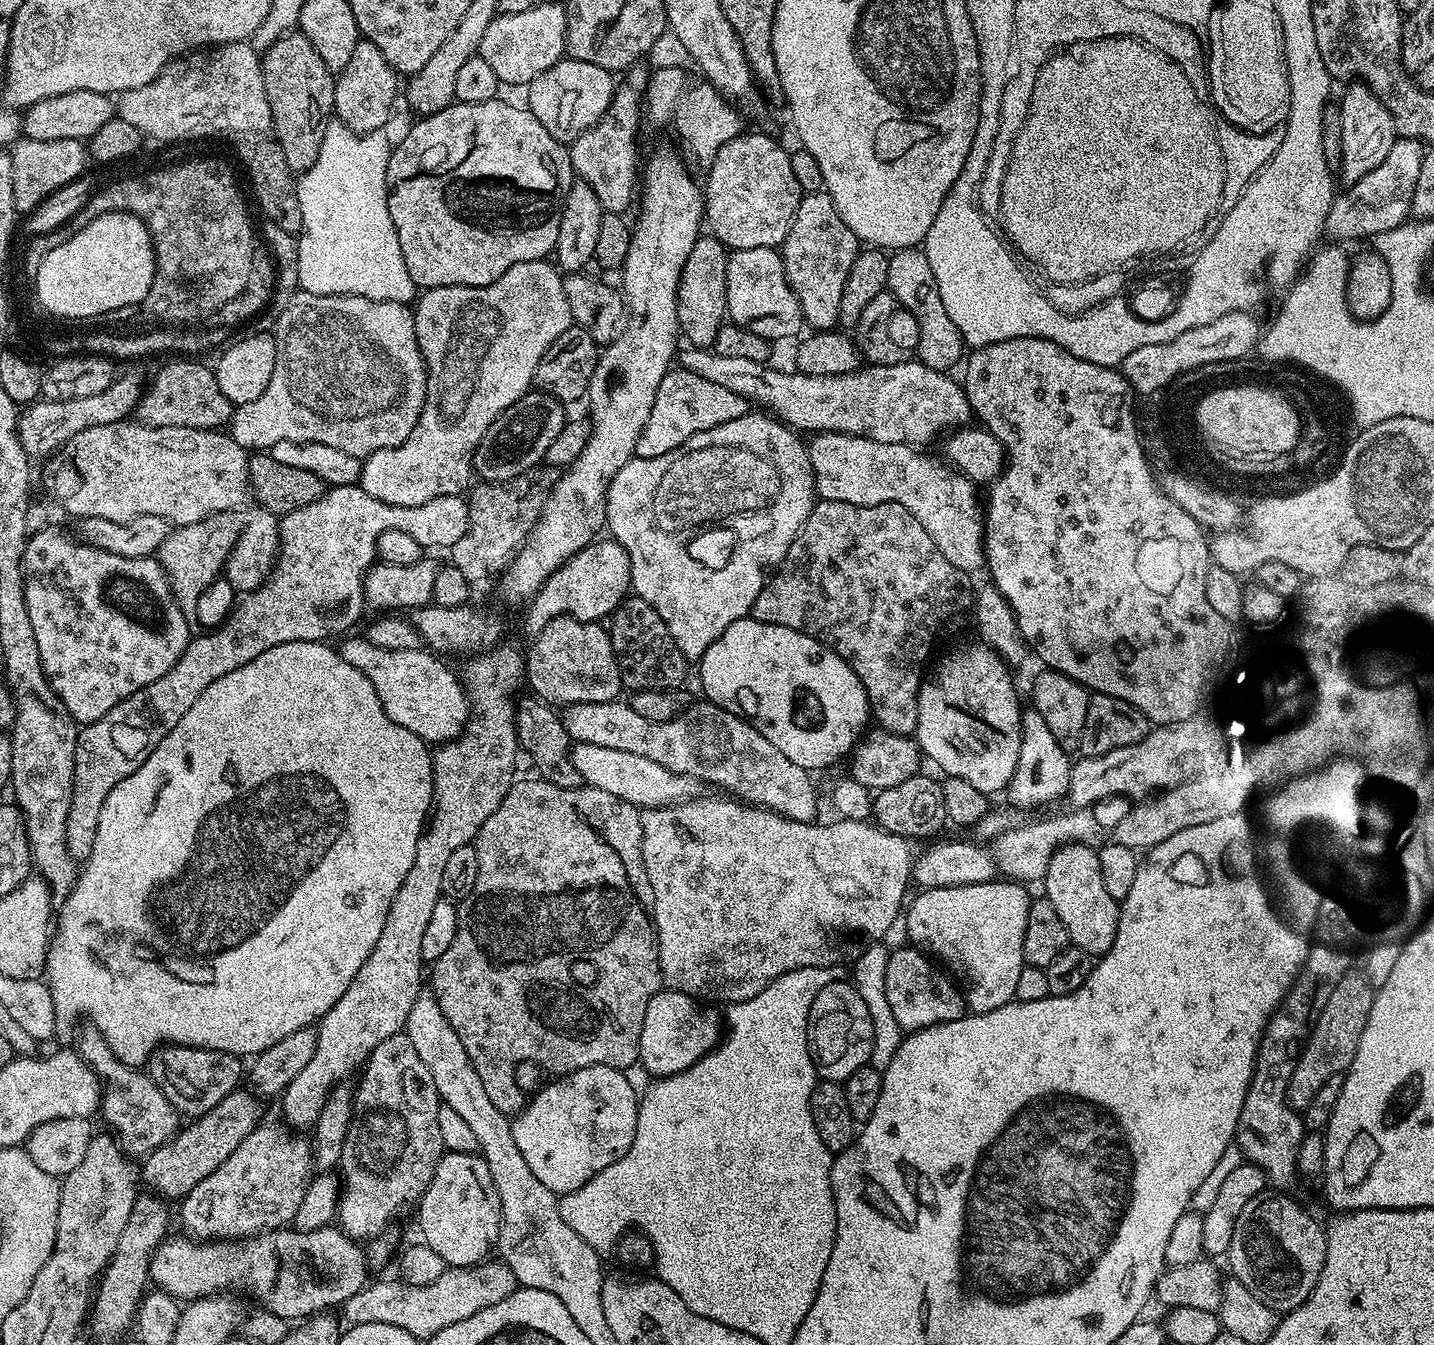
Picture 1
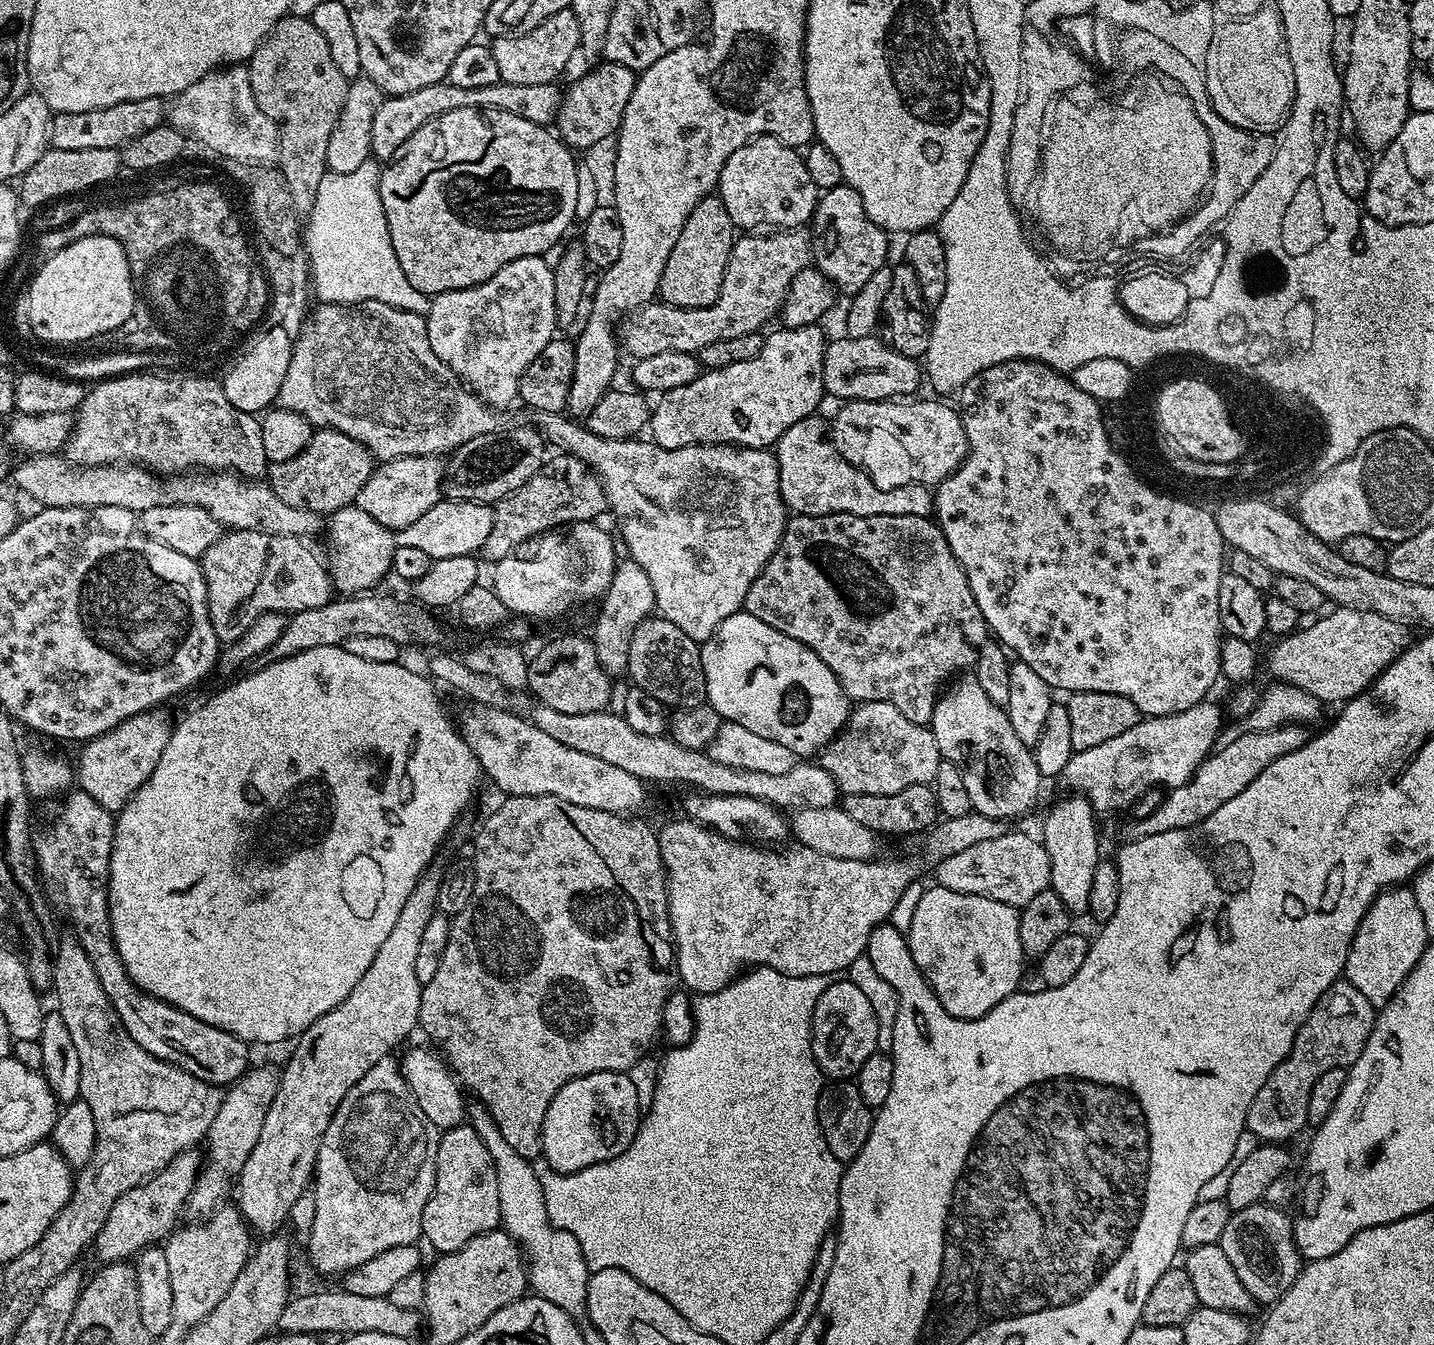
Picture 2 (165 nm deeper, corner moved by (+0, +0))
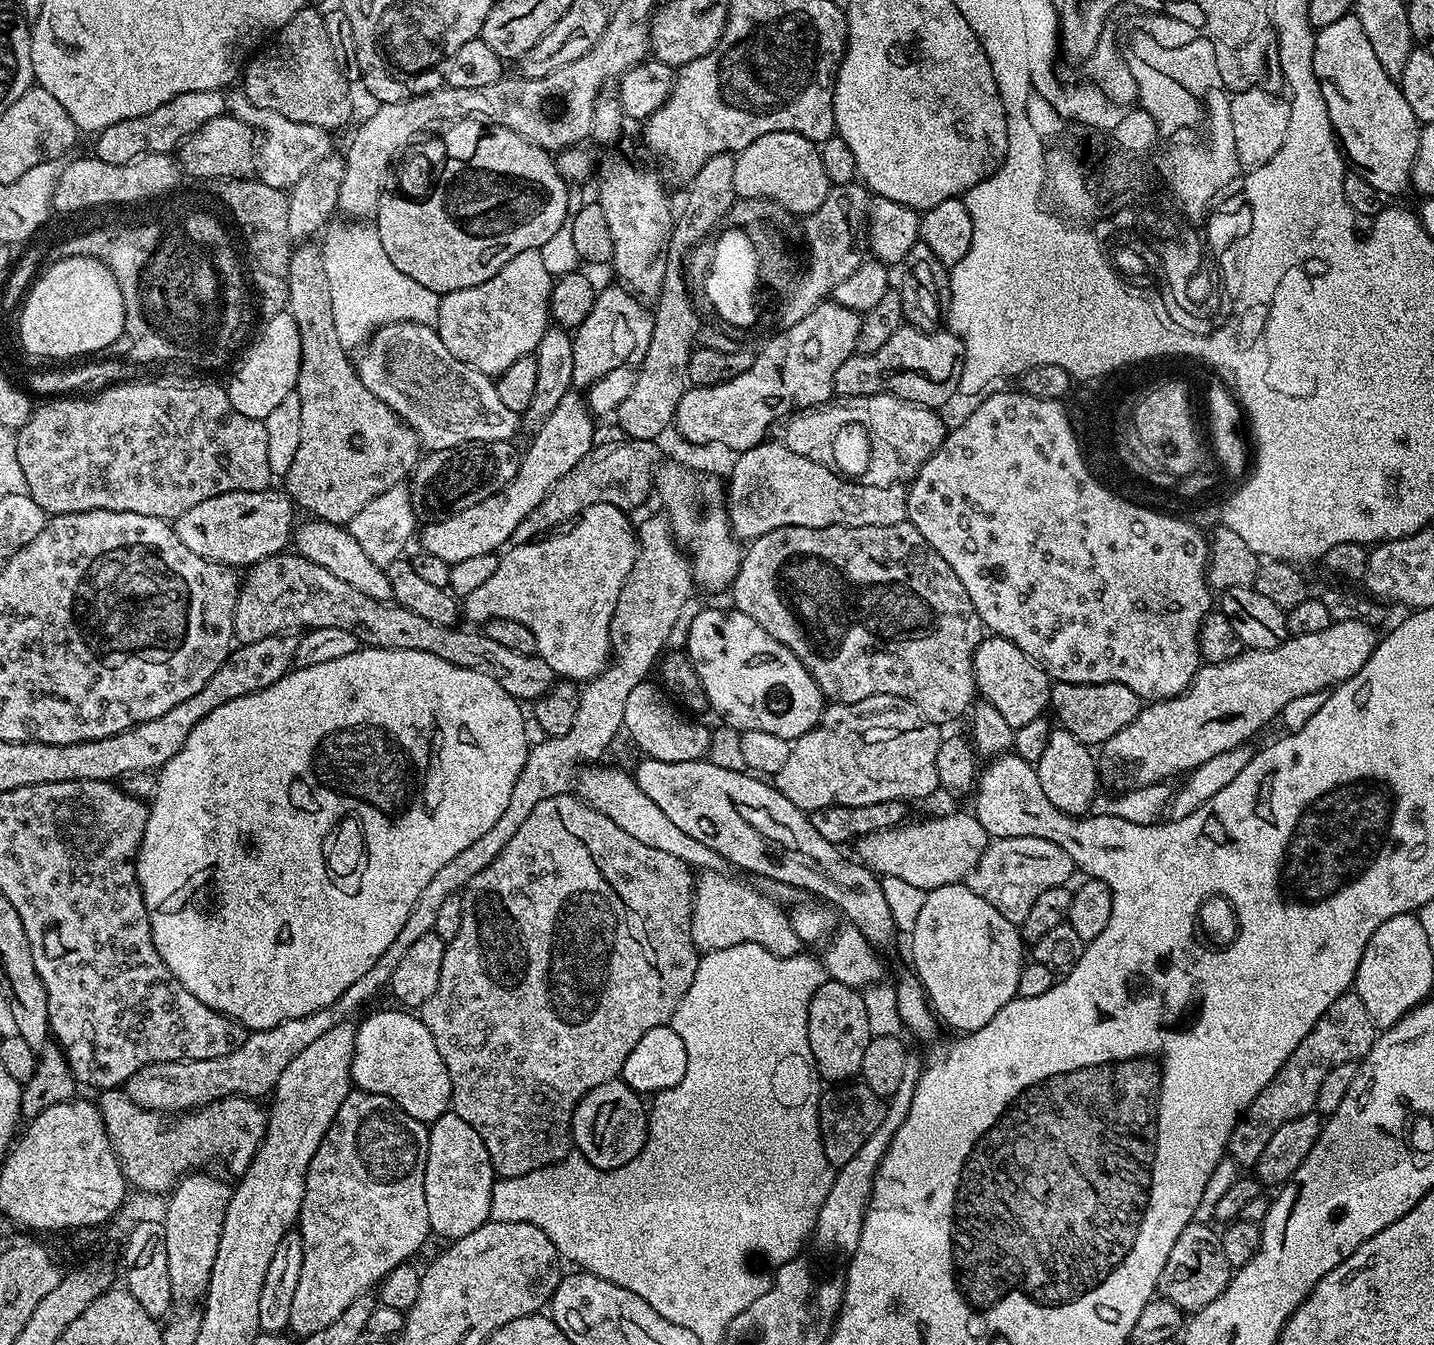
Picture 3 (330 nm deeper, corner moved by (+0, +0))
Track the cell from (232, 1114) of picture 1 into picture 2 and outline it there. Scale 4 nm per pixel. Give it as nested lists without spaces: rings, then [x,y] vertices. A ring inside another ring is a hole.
[[[189,1150],[178,1154],[162,1170],[158,1170],[136,1188],[126,1190],[114,1206],[110,1206],[110,1214],[98,1230],[94,1241],[96,1256],[101,1265],[128,1262],[143,1248],[159,1245],[168,1239],[178,1227],[180,1212],[185,1211],[190,1194],[194,1190],[196,1180],[200,1176],[202,1156],[199,1151]]]

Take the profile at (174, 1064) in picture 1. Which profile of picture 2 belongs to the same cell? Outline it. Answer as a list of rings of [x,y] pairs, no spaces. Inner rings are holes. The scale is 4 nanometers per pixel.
[[[79,790],[69,791],[60,802],[60,809],[57,810],[56,817],[53,818],[52,825],[48,828],[48,833],[41,840],[39,838],[35,841],[39,871],[45,877],[48,875],[52,879],[52,884],[56,887],[61,902],[64,903],[64,912],[68,915],[73,930],[76,931],[73,932],[75,939],[79,940],[90,962],[95,966],[104,992],[112,999],[116,1013],[120,1015],[120,1021],[126,1026],[130,1038],[134,1038],[134,1042],[138,1042],[138,1046],[142,1046],[142,1050],[154,1054],[154,1058],[164,1060],[167,1064],[173,1064],[175,1068],[188,1072],[194,1078],[204,1081],[205,1084],[217,1086],[233,1084],[250,1067],[248,1041],[240,1040],[226,1030],[210,1026],[182,1010],[173,1008],[166,1001],[155,1000],[148,993],[140,991],[129,979],[128,971],[125,970],[120,956],[116,953],[111,924],[108,921],[108,867],[110,866],[114,834],[116,833],[116,821],[113,813],[98,806],[88,794]]]

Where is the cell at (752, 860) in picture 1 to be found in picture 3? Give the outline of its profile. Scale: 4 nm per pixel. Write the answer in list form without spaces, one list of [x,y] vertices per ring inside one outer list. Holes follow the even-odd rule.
[[[727,871],[699,873],[690,901],[692,946],[701,953],[722,950],[726,946],[757,944],[779,956],[794,956],[801,951],[798,934],[792,929],[791,915],[760,888],[727,876]]]

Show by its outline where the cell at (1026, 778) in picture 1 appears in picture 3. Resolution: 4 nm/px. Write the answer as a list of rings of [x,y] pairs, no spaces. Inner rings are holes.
[[[985,635],[974,654],[974,678],[976,691],[1010,722],[1013,730],[1034,722],[1034,718],[1044,716],[1049,711],[1052,698],[1052,684],[1043,670],[1014,642],[1001,636]]]

